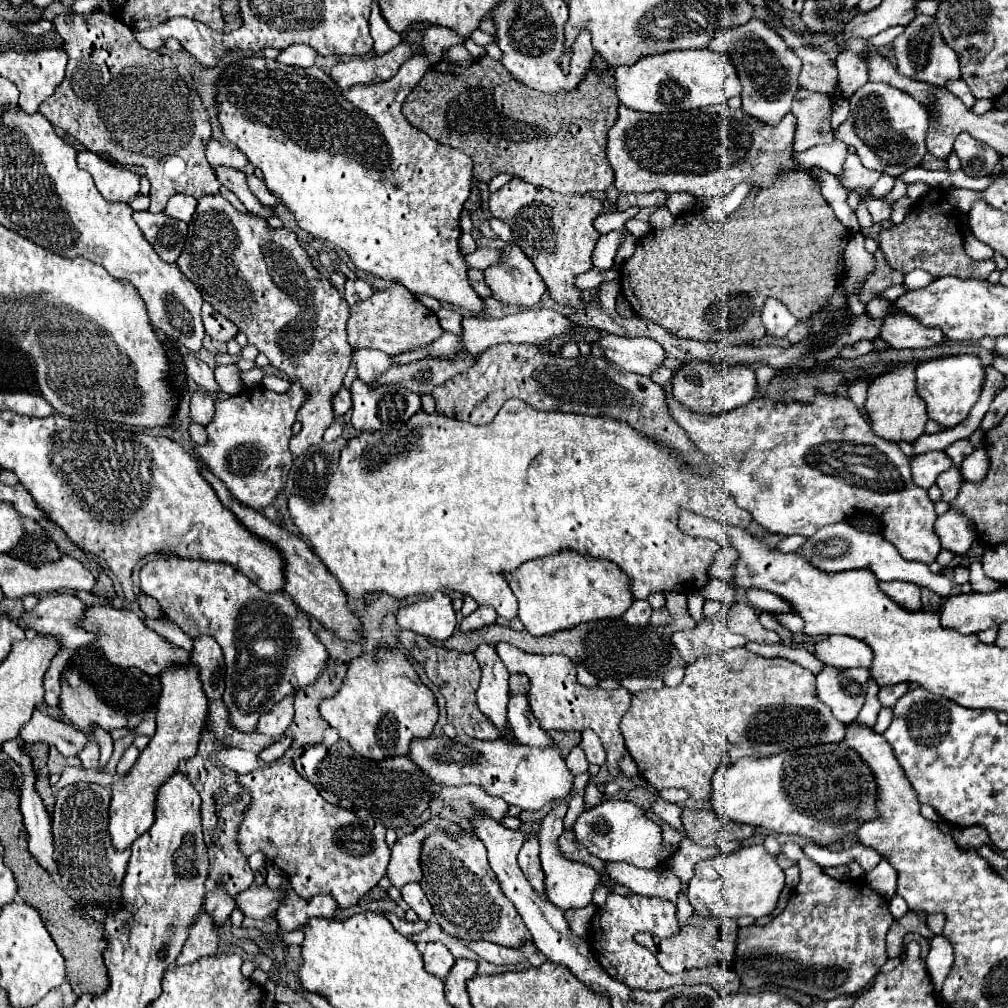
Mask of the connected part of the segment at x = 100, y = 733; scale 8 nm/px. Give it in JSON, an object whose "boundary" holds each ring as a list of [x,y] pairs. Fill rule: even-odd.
{"boundary":[[[96,729],[96,739],[100,743],[100,763],[96,769],[102,771],[110,759],[110,755],[112,755],[112,739],[110,739],[110,733],[106,733],[104,729]]]}

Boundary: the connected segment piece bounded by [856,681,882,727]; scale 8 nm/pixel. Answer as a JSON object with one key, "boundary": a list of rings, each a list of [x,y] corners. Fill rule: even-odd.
{"boundary":[[[870,681],[870,685],[867,686],[865,704],[860,711],[858,721],[856,721],[860,727],[874,727],[876,717],[882,708],[877,699],[879,689],[874,681]]]}

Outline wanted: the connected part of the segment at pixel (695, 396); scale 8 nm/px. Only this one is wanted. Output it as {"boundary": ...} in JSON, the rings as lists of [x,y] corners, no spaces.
{"boundary":[[[692,361],[692,363],[686,363],[674,375],[672,395],[678,403],[682,403],[692,413],[700,413],[700,415],[730,413],[756,397],[756,379],[750,367],[732,367],[730,371],[716,371],[712,365]]]}

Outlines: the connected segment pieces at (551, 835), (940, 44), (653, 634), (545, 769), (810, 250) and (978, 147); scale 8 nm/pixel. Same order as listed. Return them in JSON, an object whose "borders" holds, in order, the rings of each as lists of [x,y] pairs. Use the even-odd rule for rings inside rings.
{"borders":[[[[552,809],[548,817],[544,817],[544,823],[540,825],[538,837],[540,837],[540,859],[542,859],[542,871],[544,871],[544,893],[552,905],[556,905],[562,911],[568,911],[568,909],[586,907],[588,903],[592,903],[592,891],[598,887],[600,875],[590,865],[568,861],[558,851],[558,837],[564,831],[564,825],[562,825],[564,813],[566,811]]],[[[928,15],[914,17],[914,21],[906,25],[904,33],[894,39],[894,57],[900,73],[904,73],[914,81],[924,81],[924,83],[944,87],[948,81],[960,79],[958,55],[948,45],[944,45],[944,39],[940,37],[940,29],[934,17],[928,17]]],[[[610,619],[610,621],[592,621],[582,623],[574,629],[560,631],[554,635],[544,637],[532,637],[528,631],[514,631],[510,627],[502,625],[488,625],[486,629],[478,629],[472,633],[458,633],[450,639],[442,641],[442,647],[456,649],[456,651],[476,651],[480,643],[500,643],[508,641],[516,647],[520,647],[526,653],[540,653],[540,655],[552,655],[562,653],[570,657],[576,663],[582,663],[596,679],[624,679],[624,677],[652,677],[660,675],[660,669],[668,663],[672,641],[670,637],[678,631],[676,625],[646,625],[646,627],[630,627],[622,619]]],[[[430,735],[424,739],[412,739],[408,757],[434,783],[440,783],[444,787],[472,783],[482,787],[488,795],[500,797],[508,805],[516,805],[526,811],[536,811],[552,799],[568,797],[574,783],[574,777],[572,773],[568,773],[560,749],[554,745],[546,749],[534,749],[520,743],[512,745],[502,739],[480,741],[468,735],[456,735],[452,739]]],[[[798,171],[798,173],[790,173],[788,177],[780,177],[780,181],[776,181],[776,185],[772,189],[752,189],[748,193],[748,197],[744,199],[744,203],[730,217],[726,217],[722,221],[710,221],[708,223],[708,221],[702,221],[696,215],[696,211],[692,211],[692,213],[680,215],[670,229],[650,231],[646,237],[638,239],[636,253],[620,267],[622,295],[628,299],[628,303],[632,305],[632,309],[638,317],[648,319],[648,321],[664,327],[674,337],[694,339],[694,341],[710,341],[710,343],[722,343],[722,345],[754,343],[754,341],[760,341],[764,337],[764,327],[762,327],[762,321],[760,321],[760,313],[762,313],[764,301],[768,297],[774,297],[780,303],[784,303],[788,307],[788,311],[798,321],[808,319],[808,313],[814,313],[816,309],[820,309],[820,305],[824,305],[824,301],[828,299],[828,293],[832,293],[832,289],[836,285],[840,285],[840,281],[842,281],[842,273],[844,273],[842,271],[842,253],[844,253],[844,247],[848,245],[848,239],[850,239],[850,233],[846,231],[846,227],[840,223],[840,219],[836,217],[832,207],[822,197],[820,185],[808,173]],[[752,245],[772,245],[772,249],[752,249]]],[[[960,133],[958,141],[956,141],[956,149],[958,149],[958,157],[962,161],[962,169],[970,177],[990,175],[994,171],[994,165],[1000,159],[1000,155],[994,149],[986,151],[986,145],[972,139],[968,133]]]]}

